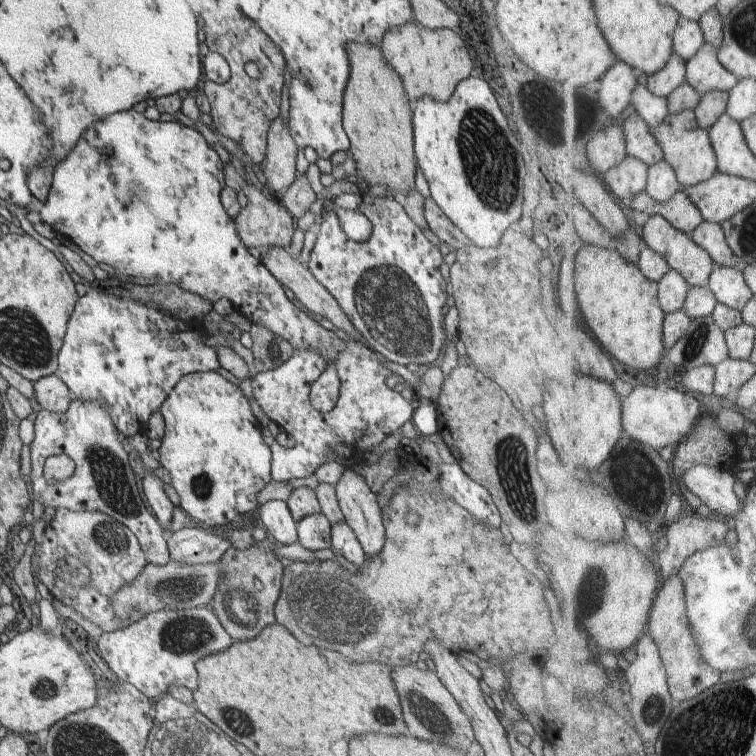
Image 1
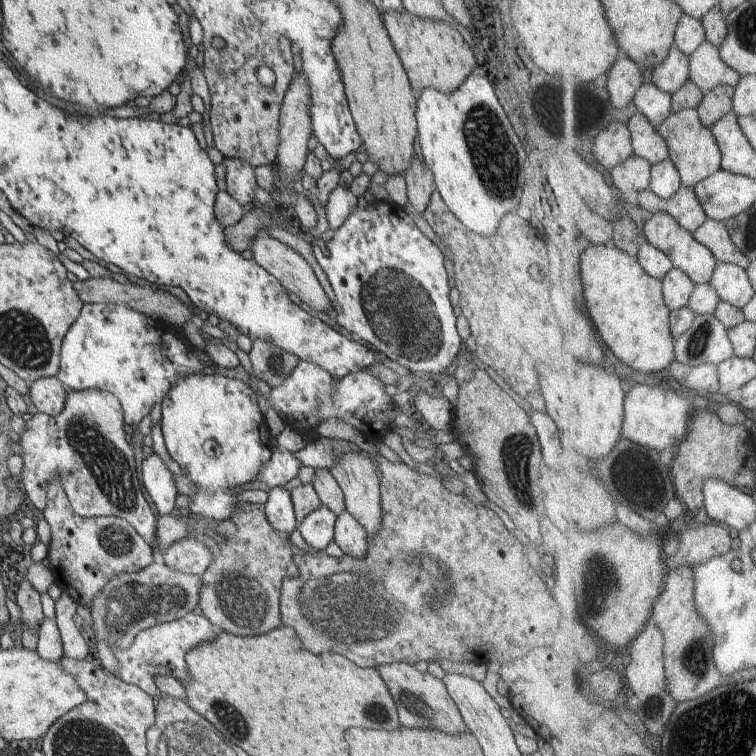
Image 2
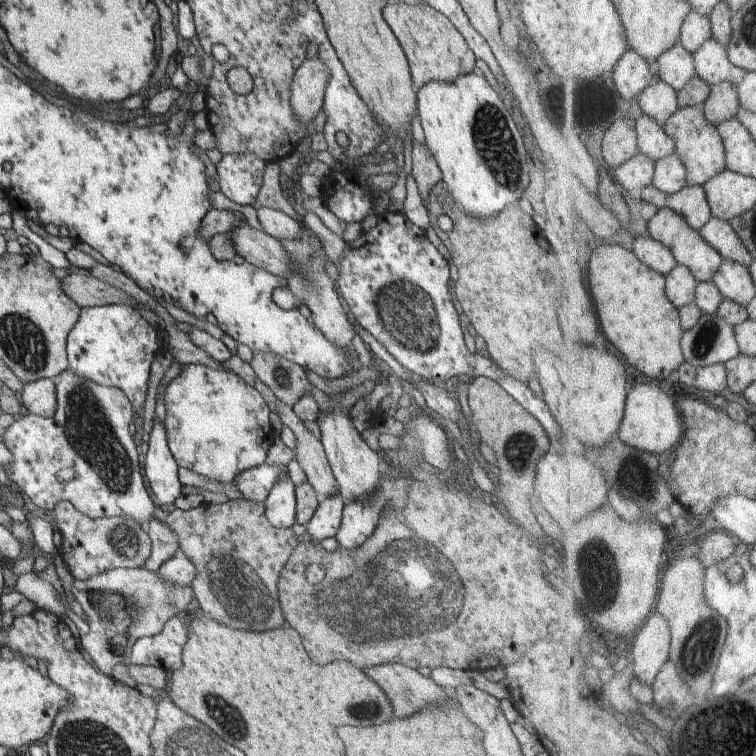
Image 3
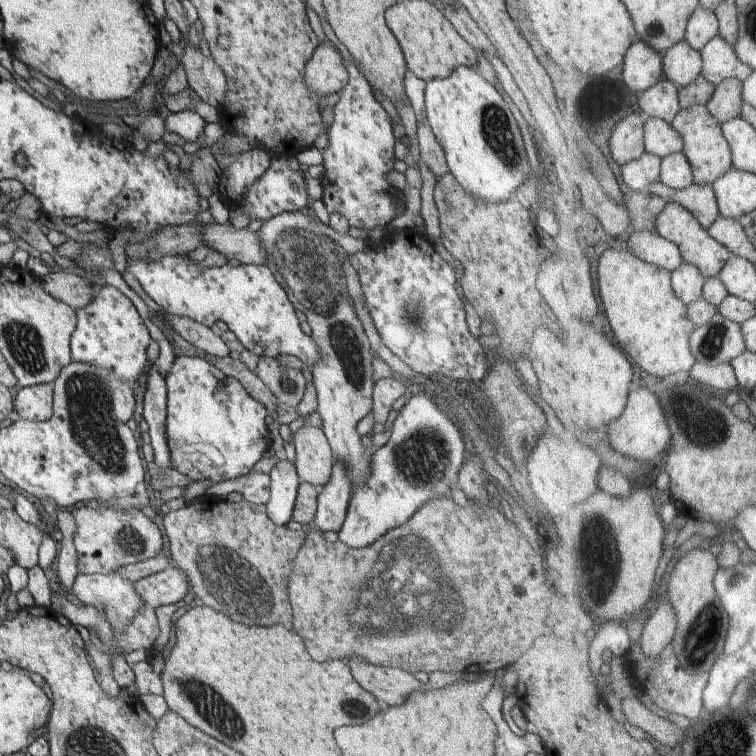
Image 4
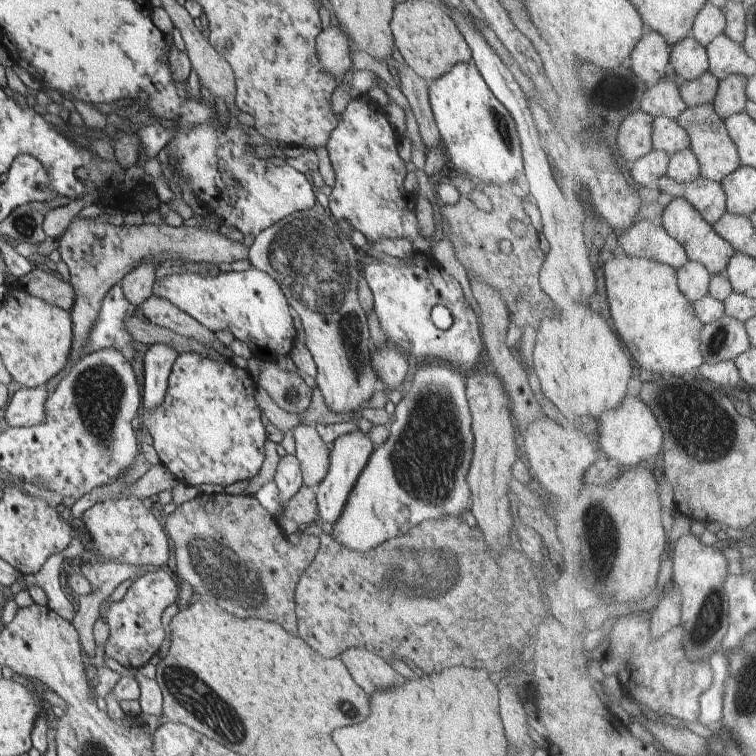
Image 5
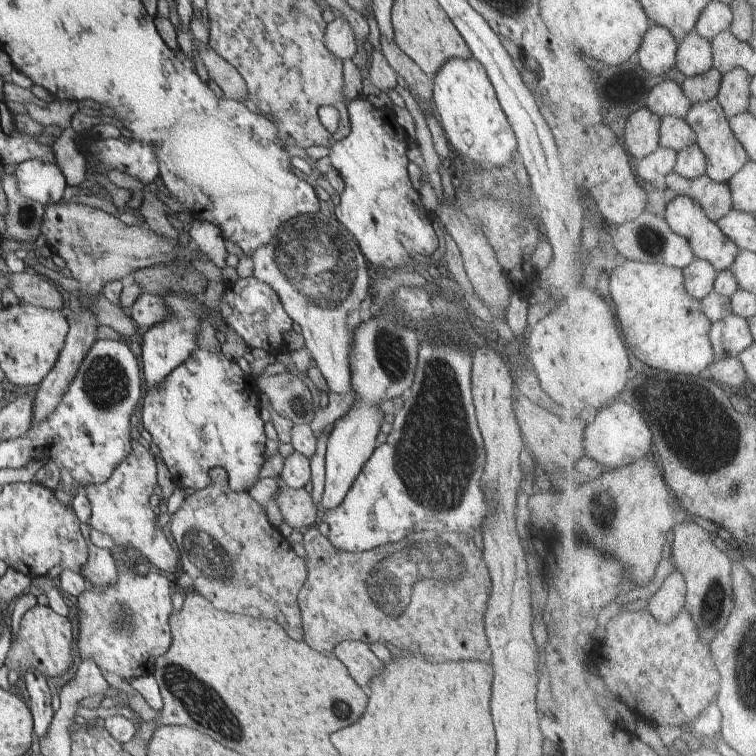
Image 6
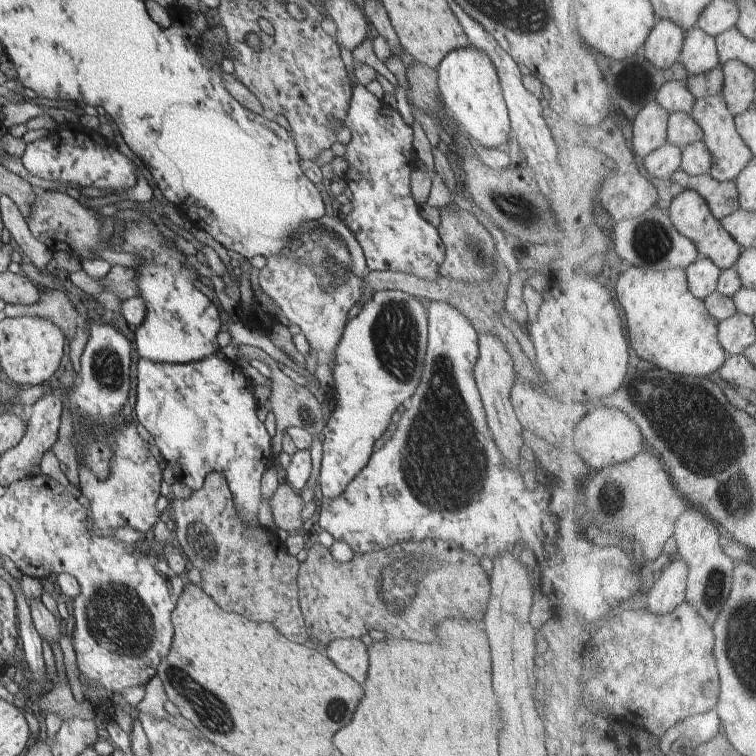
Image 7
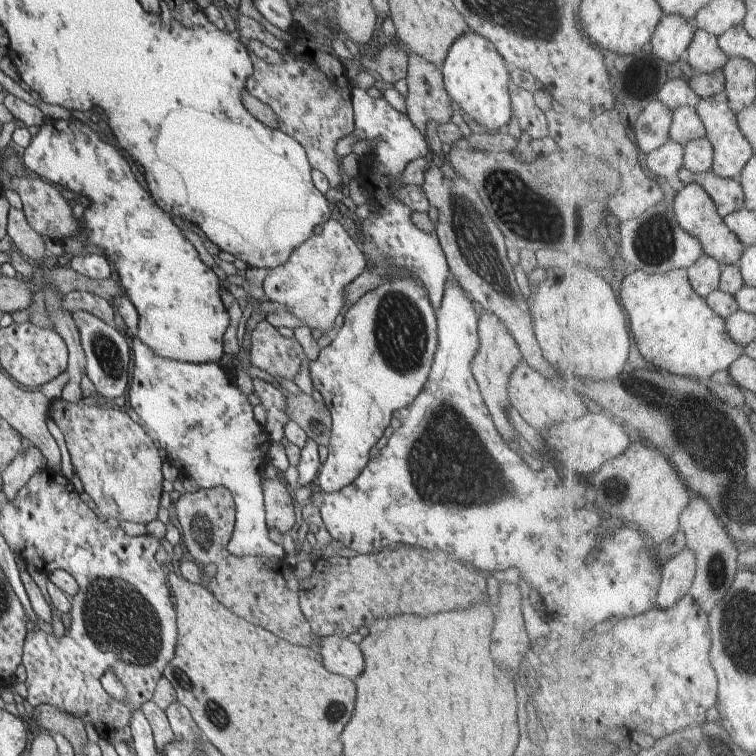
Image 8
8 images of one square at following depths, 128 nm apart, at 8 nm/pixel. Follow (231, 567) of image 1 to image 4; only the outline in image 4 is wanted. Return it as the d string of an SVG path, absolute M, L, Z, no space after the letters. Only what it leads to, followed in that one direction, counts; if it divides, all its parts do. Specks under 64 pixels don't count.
M202 495L186 508L160 515L159 525L170 540L172 560L190 578L190 586L206 606L226 614L236 623L248 626L284 624L292 628L292 610L288 598L287 577L292 574L294 560L306 539L306 531L278 526L268 518L266 507L242 499L229 502L221 497Z

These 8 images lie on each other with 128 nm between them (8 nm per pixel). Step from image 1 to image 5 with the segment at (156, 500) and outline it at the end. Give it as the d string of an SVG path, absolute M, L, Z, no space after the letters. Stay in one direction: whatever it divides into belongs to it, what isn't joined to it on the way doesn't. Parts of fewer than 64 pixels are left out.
M165 343L149 345L144 356L144 386L142 386L142 406L146 410L162 404L168 390L168 379L179 353Z

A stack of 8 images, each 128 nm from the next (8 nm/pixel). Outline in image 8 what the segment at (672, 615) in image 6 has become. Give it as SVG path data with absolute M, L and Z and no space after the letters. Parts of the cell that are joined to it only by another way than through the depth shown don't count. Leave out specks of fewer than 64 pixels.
M689 546L671 560L663 562L665 579L659 596L660 606L665 609L672 608L690 595L697 581L698 571L698 555Z

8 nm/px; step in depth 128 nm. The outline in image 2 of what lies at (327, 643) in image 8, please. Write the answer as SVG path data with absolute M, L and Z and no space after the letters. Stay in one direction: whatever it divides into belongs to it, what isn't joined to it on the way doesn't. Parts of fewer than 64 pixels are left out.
M388 663L374 668L386 683L399 714L400 722L410 728L440 729L447 733L463 733L468 731L460 711L452 697L448 694L443 679L437 679L426 671L418 671L408 663Z

